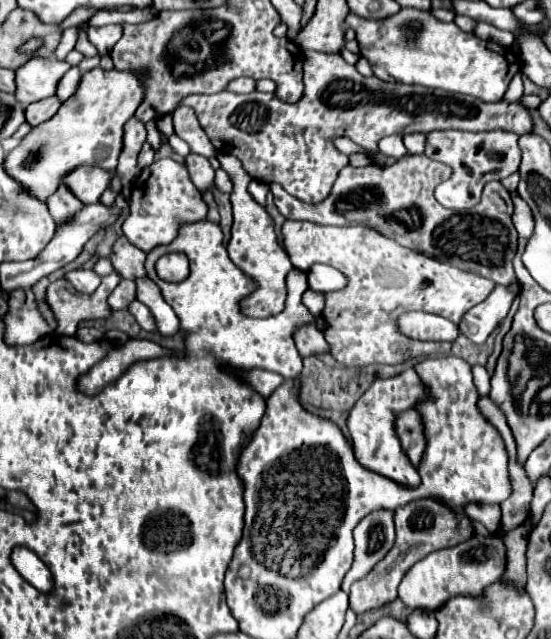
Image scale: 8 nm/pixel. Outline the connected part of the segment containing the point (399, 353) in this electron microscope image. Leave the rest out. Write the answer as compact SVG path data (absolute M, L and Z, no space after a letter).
M286 219L282 225L282 241L284 247L294 263L294 267L306 271L316 263L332 265L334 269L342 271L348 279L348 285L342 291L326 293L326 307L322 311L322 319L326 321L324 337L330 343L330 353L336 361L340 361L346 367L366 367L372 363L382 365L398 365L408 359L420 357L420 355L432 355L444 349L450 349L452 345L446 341L412 341L410 337L404 337L398 331L396 319L400 313L406 311L426 311L426 313L438 313L454 323L460 323L462 315L478 305L486 295L490 293L490 287L494 283L490 279L484 279L480 275L462 271L458 267L452 267L448 263L436 261L424 253L418 253L414 249L402 247L394 239L388 239L380 235L374 229L356 225L356 227L328 227L328 225L316 225L310 221L290 221Z

